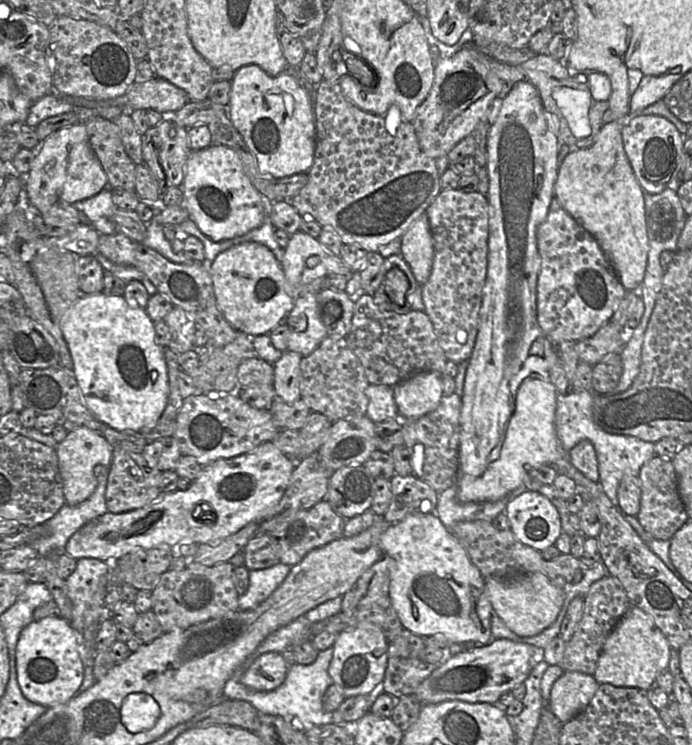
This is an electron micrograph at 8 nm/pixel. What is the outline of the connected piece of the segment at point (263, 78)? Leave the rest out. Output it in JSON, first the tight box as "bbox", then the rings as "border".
{"bbox":[229,64,316,179],"border":[[[255,64],[239,68],[231,80],[229,117],[256,157],[263,176],[279,179],[308,173],[316,145],[314,103],[287,72],[273,77]]]}

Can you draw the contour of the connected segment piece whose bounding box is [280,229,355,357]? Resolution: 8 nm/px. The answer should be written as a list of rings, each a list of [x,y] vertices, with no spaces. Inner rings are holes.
[[[300,229],[290,236],[281,266],[288,283],[297,290],[293,309],[280,322],[288,327],[287,351],[298,352],[306,357],[328,336],[317,303],[317,294],[321,289],[328,289],[327,276],[338,274],[349,280],[355,273],[340,256],[326,250],[317,239]]]

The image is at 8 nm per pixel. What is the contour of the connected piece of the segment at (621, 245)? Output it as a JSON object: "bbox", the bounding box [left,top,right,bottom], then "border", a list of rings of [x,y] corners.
{"bbox":[554,123,648,292],"border":[[[604,123],[593,144],[570,152],[558,169],[554,197],[561,206],[597,241],[607,256],[619,281],[628,292],[637,292],[647,267],[648,236],[644,190],[640,186],[625,153],[621,130],[623,123]]]}

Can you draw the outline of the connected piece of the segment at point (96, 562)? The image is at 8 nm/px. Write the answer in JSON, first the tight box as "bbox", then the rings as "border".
{"bbox":[65,558,110,634],"border":[[[80,558],[73,573],[65,579],[72,603],[69,624],[82,634],[84,627],[94,620],[102,622],[110,617],[105,605],[110,564],[95,558]]]}

